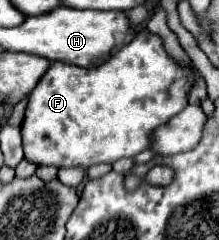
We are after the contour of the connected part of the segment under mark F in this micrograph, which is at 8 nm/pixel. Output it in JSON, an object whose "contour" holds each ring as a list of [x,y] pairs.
{"contour":[[[138,32],[136,38],[124,46],[122,50],[118,50],[108,62],[100,64],[100,66],[90,66],[90,68],[80,68],[80,66],[70,66],[66,62],[52,62],[50,70],[42,76],[42,80],[38,82],[38,86],[32,90],[30,98],[28,98],[28,106],[26,106],[26,116],[24,116],[24,122],[22,122],[22,148],[24,148],[24,158],[36,166],[56,166],[56,168],[74,168],[74,166],[80,166],[84,170],[88,170],[90,166],[94,164],[114,164],[116,160],[120,158],[132,158],[136,156],[138,152],[146,150],[150,146],[150,132],[156,128],[168,122],[168,120],[181,112],[188,105],[188,92],[192,88],[196,80],[196,72],[190,70],[190,68],[184,68],[184,66],[178,66],[164,50],[162,46],[162,38],[158,34],[152,34],[152,32]]]}

